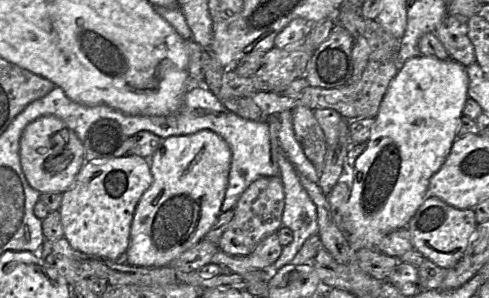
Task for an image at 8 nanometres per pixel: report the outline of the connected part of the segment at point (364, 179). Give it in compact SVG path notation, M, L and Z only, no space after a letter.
M419 54L400 67L383 97L365 150L356 159L349 197L342 205L344 233L354 251L376 249L390 232L406 227L428 197L430 180L446 161L457 138L468 83L467 67L451 58L439 60Z

